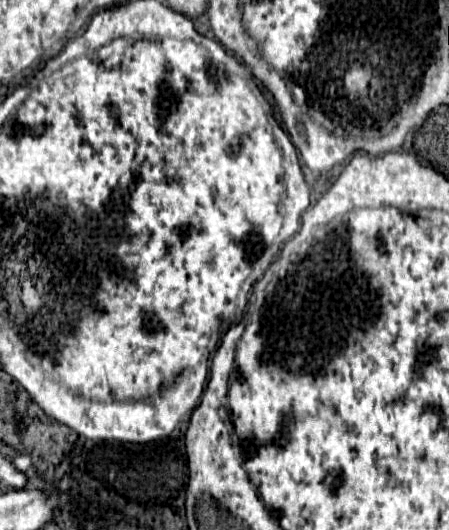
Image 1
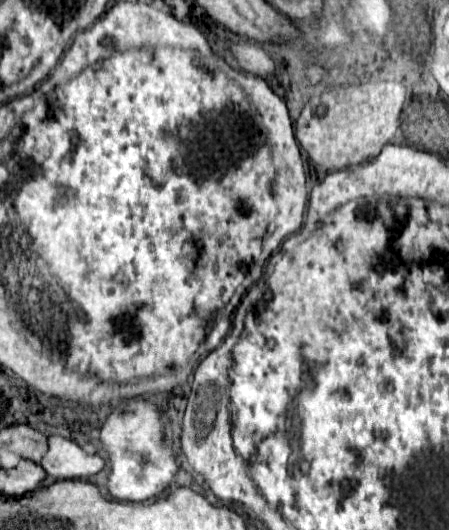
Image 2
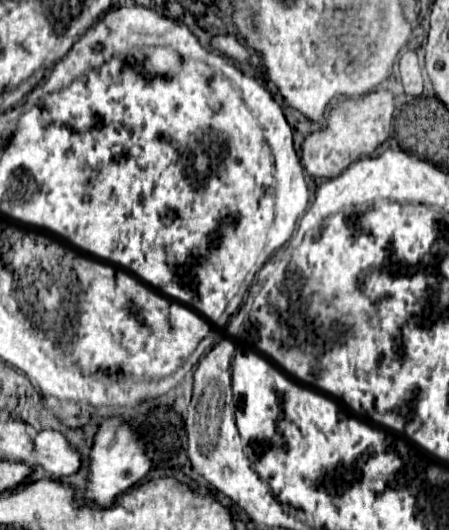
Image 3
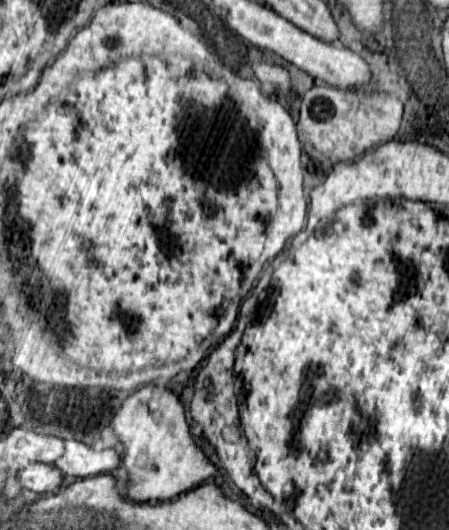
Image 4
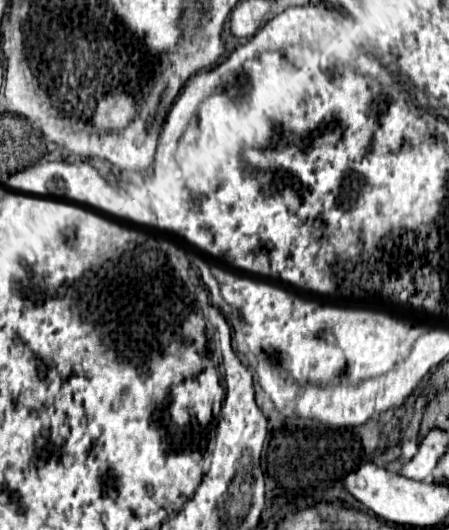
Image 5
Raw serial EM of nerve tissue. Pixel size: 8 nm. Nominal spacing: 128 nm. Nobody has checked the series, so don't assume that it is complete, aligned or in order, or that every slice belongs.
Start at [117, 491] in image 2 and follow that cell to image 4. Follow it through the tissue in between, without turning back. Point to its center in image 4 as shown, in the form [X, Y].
[163, 460]

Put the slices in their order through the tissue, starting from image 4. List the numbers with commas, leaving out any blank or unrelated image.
4, 2, 3, 5, 1

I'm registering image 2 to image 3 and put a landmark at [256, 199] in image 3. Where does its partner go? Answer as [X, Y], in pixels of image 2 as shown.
[261, 190]

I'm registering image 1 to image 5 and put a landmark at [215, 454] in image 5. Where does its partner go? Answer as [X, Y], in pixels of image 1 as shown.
[232, 463]

